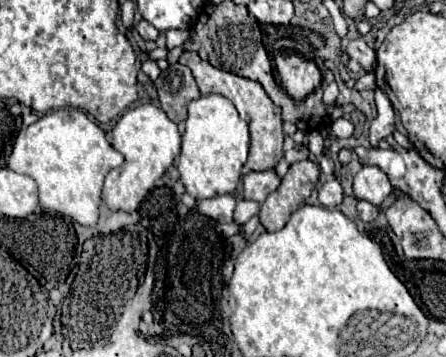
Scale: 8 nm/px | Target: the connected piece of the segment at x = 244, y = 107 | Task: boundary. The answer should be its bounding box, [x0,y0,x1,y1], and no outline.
[179,52,283,172]

